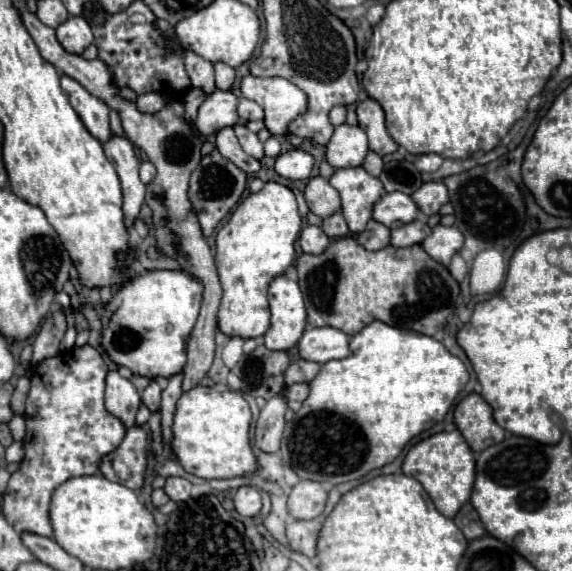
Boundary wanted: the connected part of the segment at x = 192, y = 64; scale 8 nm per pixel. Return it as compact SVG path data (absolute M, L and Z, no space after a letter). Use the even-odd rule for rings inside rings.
M185 52L185 70L187 70L187 76L189 76L193 88L203 90L207 96L217 90L215 78L213 78L213 64L207 62L205 58L201 58L193 52Z

